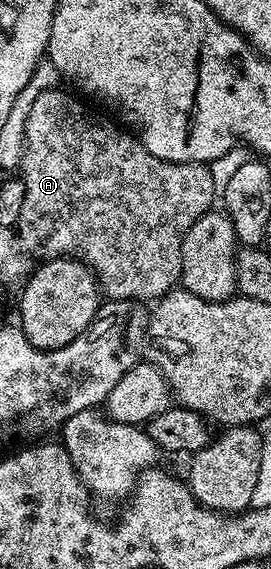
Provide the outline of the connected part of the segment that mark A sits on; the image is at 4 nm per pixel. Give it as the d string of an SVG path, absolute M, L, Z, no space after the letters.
M53 87L47 91L42 91L40 97L33 102L33 106L30 107L28 121L25 123L24 132L24 156L21 165L21 179L25 186L25 202L21 202L21 214L19 215L19 223L17 225L17 231L22 247L27 248L31 252L36 252L39 258L70 258L72 260L82 260L88 268L95 274L95 279L101 289L102 295L112 296L115 302L127 302L123 300L148 300L148 302L154 302L159 299L160 296L166 296L168 292L172 291L180 283L179 275L181 274L181 246L185 242L185 234L193 226L193 222L197 222L197 218L201 218L206 212L212 211L214 202L217 200L217 188L215 192L215 176L210 172L210 167L207 164L198 164L197 162L173 162L172 160L162 160L157 158L153 154L149 154L149 150L143 144L142 139L138 135L130 136L123 128L118 128L111 120L106 120L103 116L98 116L91 108L86 108L81 101L75 96L70 96L67 92L62 92L62 87Z

